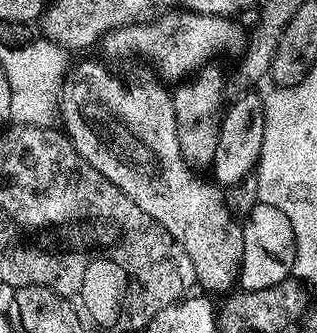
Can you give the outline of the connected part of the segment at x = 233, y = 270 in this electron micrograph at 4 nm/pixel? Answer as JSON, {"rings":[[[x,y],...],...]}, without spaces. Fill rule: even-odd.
{"rings":[[[96,61],[75,62],[60,82],[58,121],[78,155],[110,179],[118,191],[134,199],[178,243],[204,288],[201,290],[227,294],[237,288],[240,279],[244,230],[226,207],[221,186],[197,175],[186,163],[182,147],[178,147],[172,93],[156,81],[127,85]]]}

